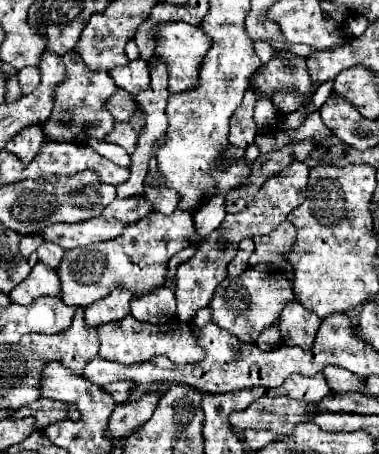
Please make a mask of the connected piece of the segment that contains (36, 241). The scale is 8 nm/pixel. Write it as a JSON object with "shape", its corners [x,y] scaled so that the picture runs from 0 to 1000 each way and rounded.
{"shape":[[[63,520],[53,533],[53,559],[63,559],[63,568],[74,568],[116,529],[106,520]]]}

